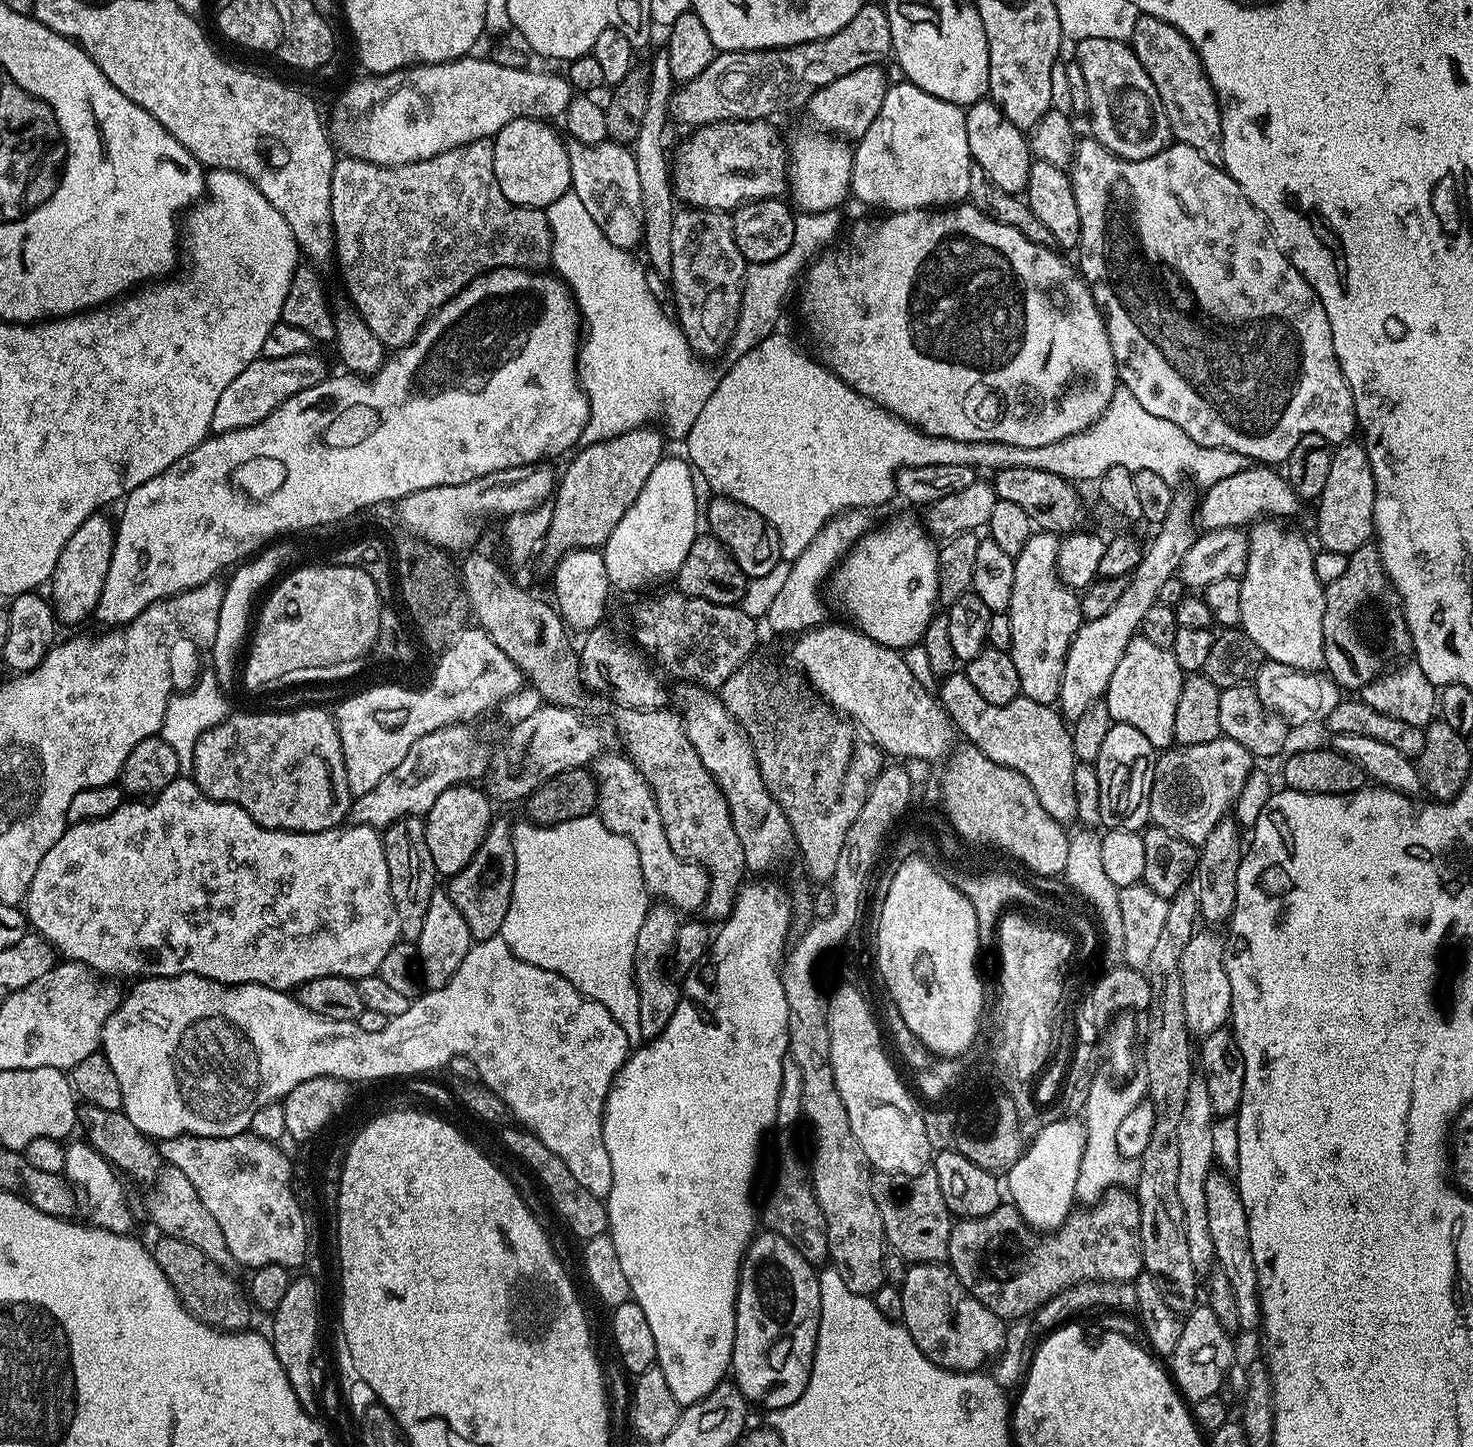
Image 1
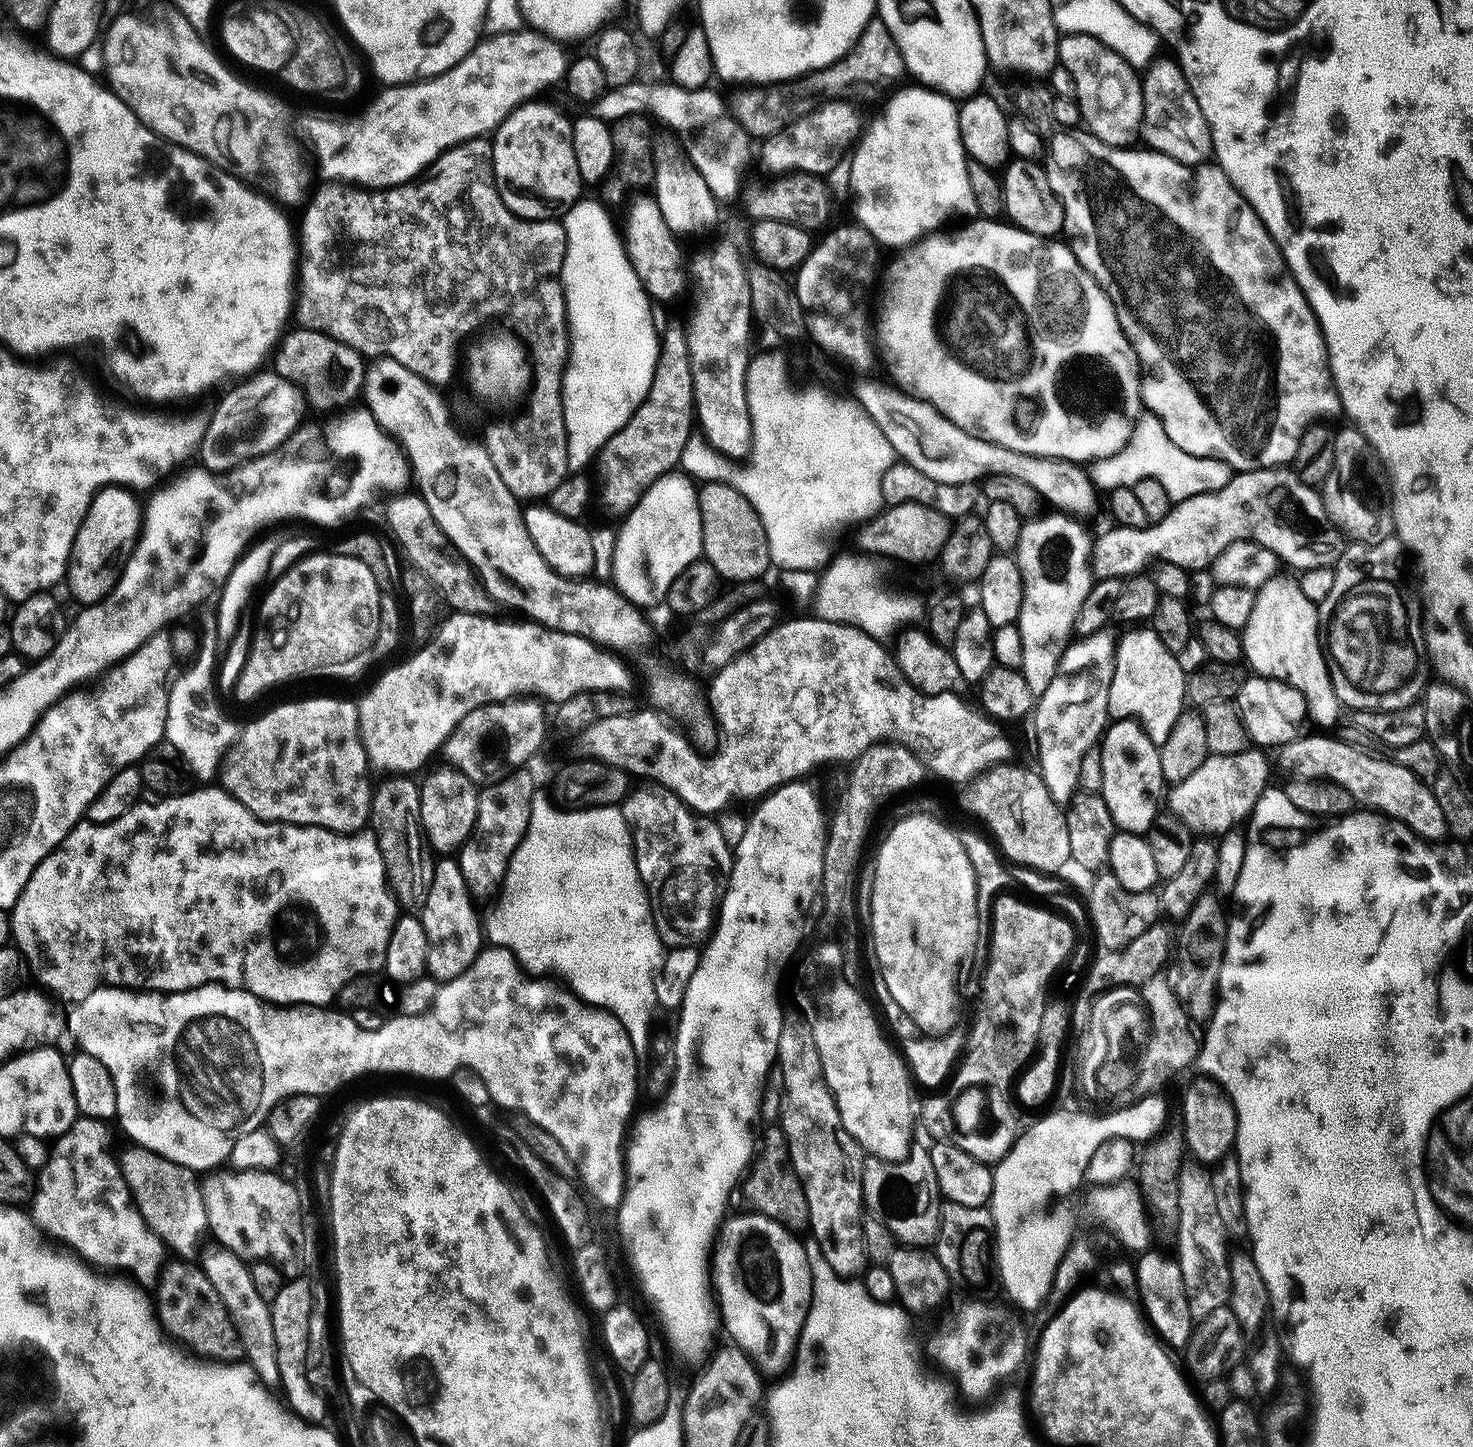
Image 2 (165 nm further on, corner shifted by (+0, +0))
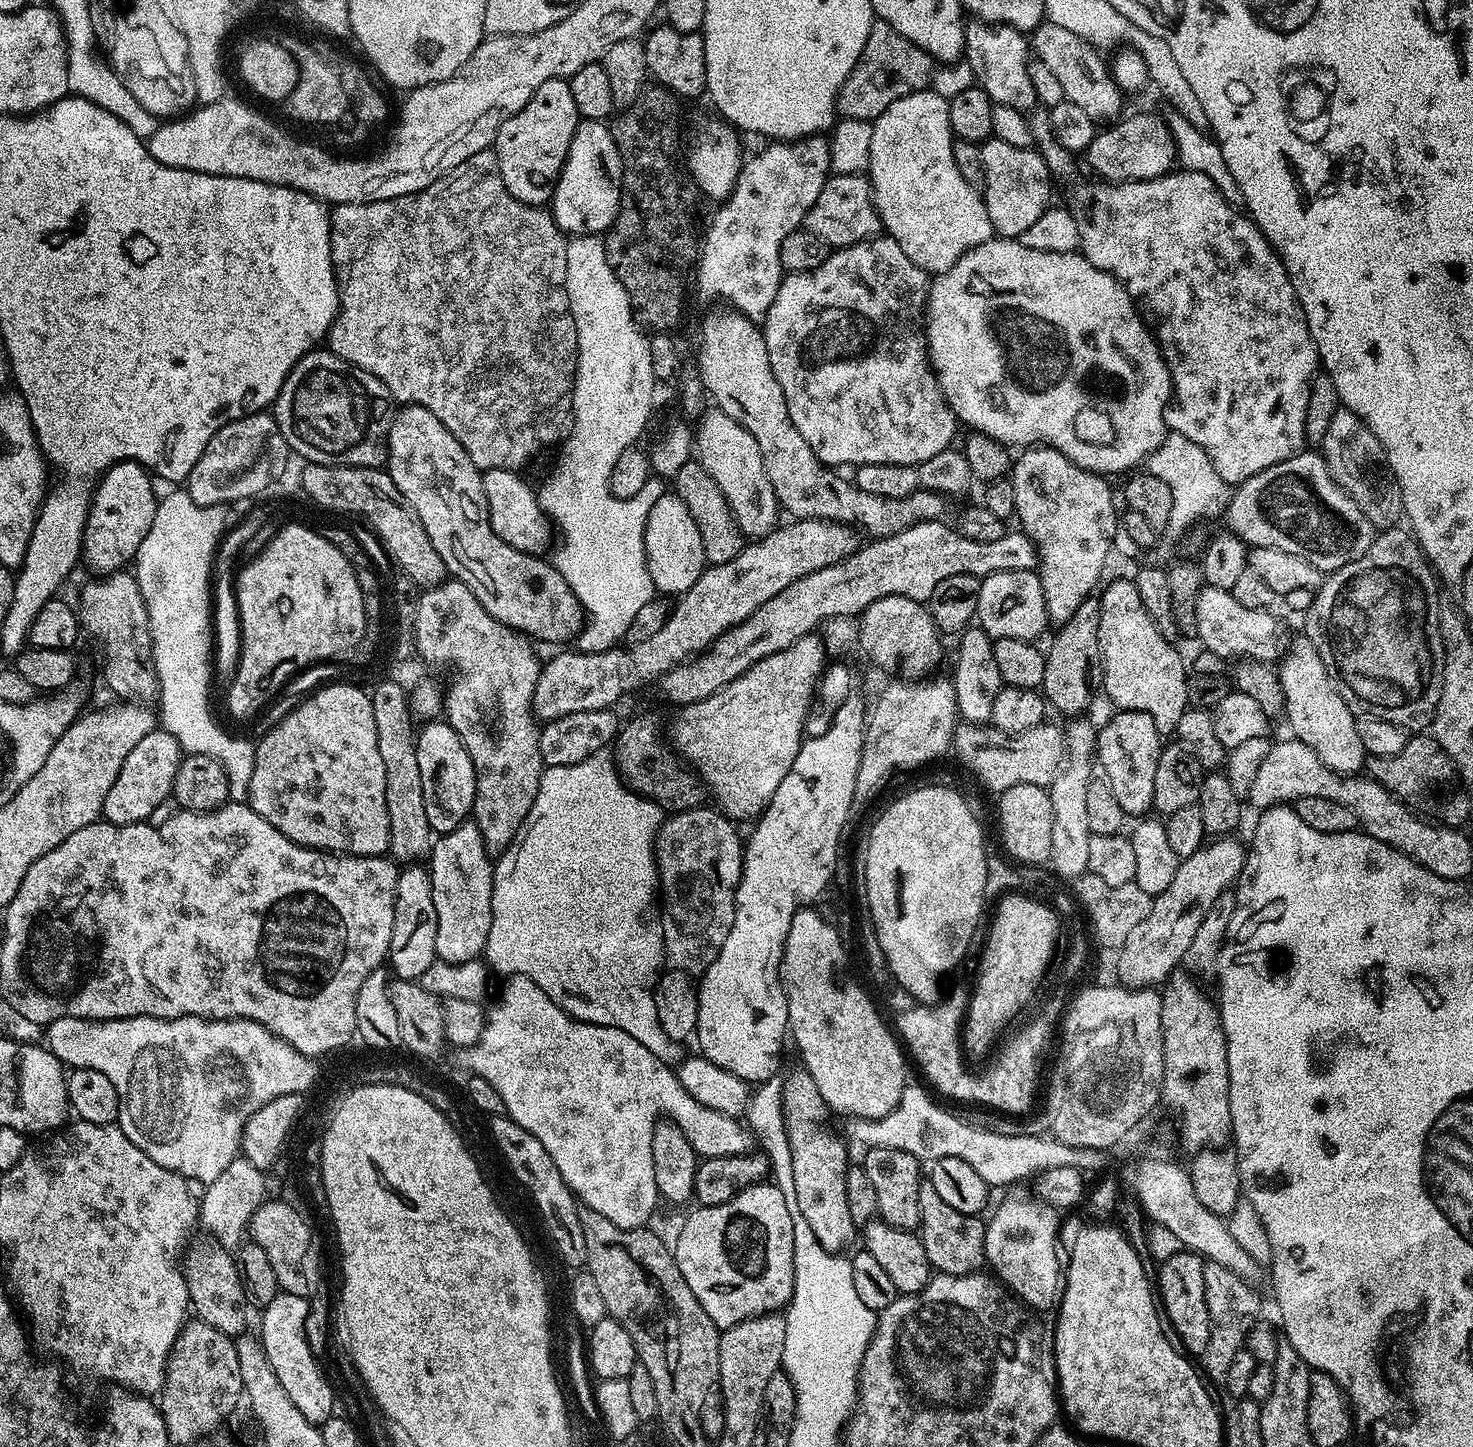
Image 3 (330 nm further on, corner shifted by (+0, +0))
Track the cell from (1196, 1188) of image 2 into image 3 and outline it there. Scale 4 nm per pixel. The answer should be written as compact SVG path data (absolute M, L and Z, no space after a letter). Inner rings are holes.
M1205 1263L1204 1285L1206 1286L1206 1310L1209 1314L1210 1342L1206 1342L1206 1350L1202 1357L1202 1372L1209 1381L1223 1381L1227 1367L1245 1347L1248 1331L1260 1315L1260 1298L1249 1281L1244 1280L1226 1266Z

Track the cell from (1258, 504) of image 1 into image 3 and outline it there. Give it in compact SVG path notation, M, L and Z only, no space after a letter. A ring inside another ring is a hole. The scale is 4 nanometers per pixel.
M1301 450L1288 460L1278 462L1250 478L1246 478L1241 484L1235 485L1226 511L1226 519L1228 518L1229 524L1227 527L1233 535L1252 548L1277 548L1278 550L1286 550L1286 554L1298 554L1298 558L1306 558L1306 562L1310 562L1315 568L1327 574L1337 572L1342 566L1354 562L1354 558L1362 558L1362 554L1366 554L1366 550L1370 550L1374 529L1372 523L1366 518L1366 514L1362 514L1362 510L1358 510L1358 502L1354 502L1354 498L1350 498L1350 494L1346 494L1346 490L1342 490L1342 486L1333 482L1332 475L1328 473L1328 463L1324 461L1323 455L1316 453L1315 456L1314 453L1308 451L1312 450Z

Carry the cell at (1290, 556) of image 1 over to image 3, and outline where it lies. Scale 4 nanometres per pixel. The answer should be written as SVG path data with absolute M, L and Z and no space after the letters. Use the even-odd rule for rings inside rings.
M1297 636L1292 649L1283 653L1278 664L1286 721L1292 727L1291 735L1310 746L1310 750L1314 750L1314 754L1318 754L1318 758L1322 758L1330 770L1341 774L1359 773L1365 767L1366 753L1362 738L1358 738L1357 717L1348 709L1342 694L1336 689L1318 650L1308 641L1307 636Z

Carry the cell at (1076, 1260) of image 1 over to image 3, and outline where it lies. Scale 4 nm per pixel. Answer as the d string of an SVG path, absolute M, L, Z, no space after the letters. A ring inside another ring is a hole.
M921 1179L918 1186L918 1210L920 1227L918 1235L922 1246L926 1246L926 1258L932 1263L937 1273L946 1276L965 1276L979 1272L986 1264L986 1238L984 1237L985 1221L980 1216L962 1214L954 1210L934 1190L931 1179Z

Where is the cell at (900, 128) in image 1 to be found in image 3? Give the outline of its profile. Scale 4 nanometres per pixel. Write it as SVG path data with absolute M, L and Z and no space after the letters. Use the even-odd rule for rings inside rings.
M933 90L915 92L906 98L898 98L877 120L872 121L874 138L870 142L870 162L866 175L872 186L872 201L880 215L883 231L902 246L906 258L914 266L929 274L950 270L962 254L993 239L990 214L986 214L984 197L962 178L958 166L954 166L952 145L954 137L950 126L948 100Z

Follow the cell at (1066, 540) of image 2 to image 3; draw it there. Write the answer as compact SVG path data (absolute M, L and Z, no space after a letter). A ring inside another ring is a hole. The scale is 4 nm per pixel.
M1028 446L1021 452L1024 453L1013 463L1010 473L1016 499L1015 519L1020 520L1019 527L1036 547L1038 575L1042 582L1042 594L1046 598L1048 619L1053 625L1059 626L1068 621L1070 614L1074 614L1074 610L1078 610L1084 600L1089 599L1091 592L1088 591L1100 584L1102 562L1105 561L1118 521L1116 500L1103 475L1078 467L1058 450L1047 446Z

